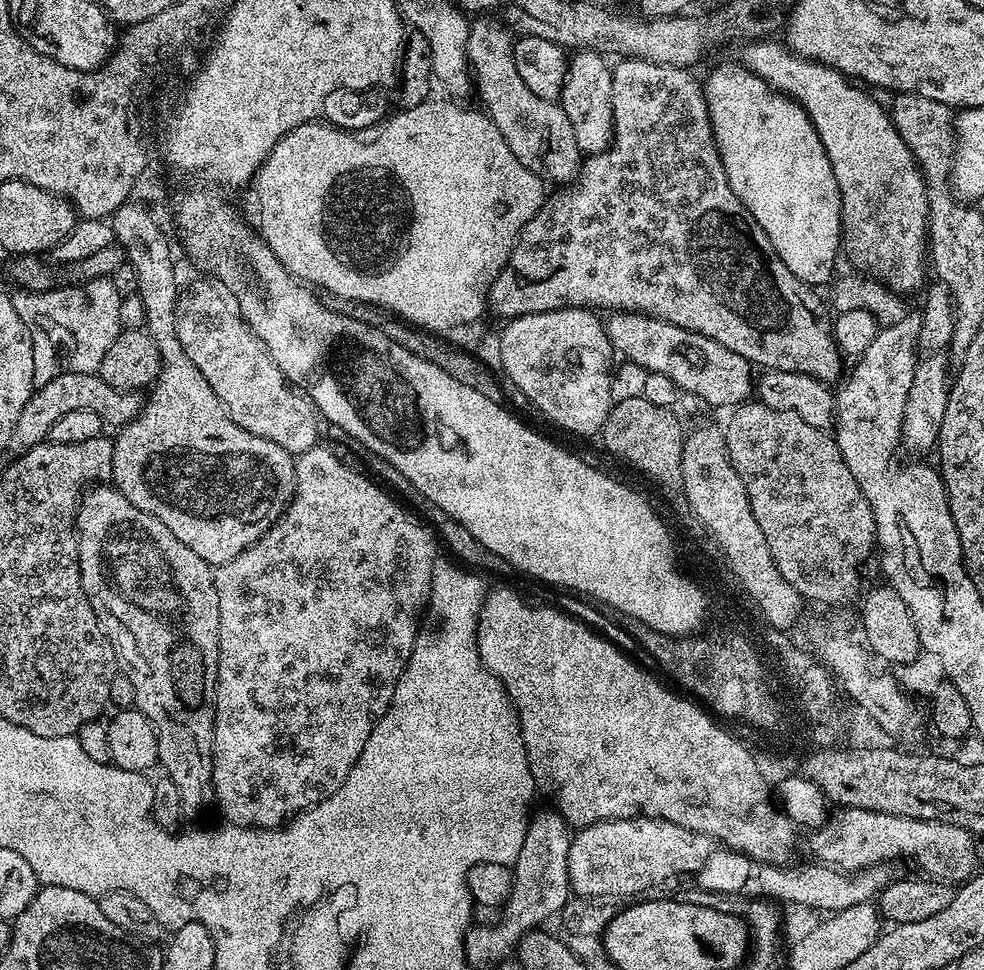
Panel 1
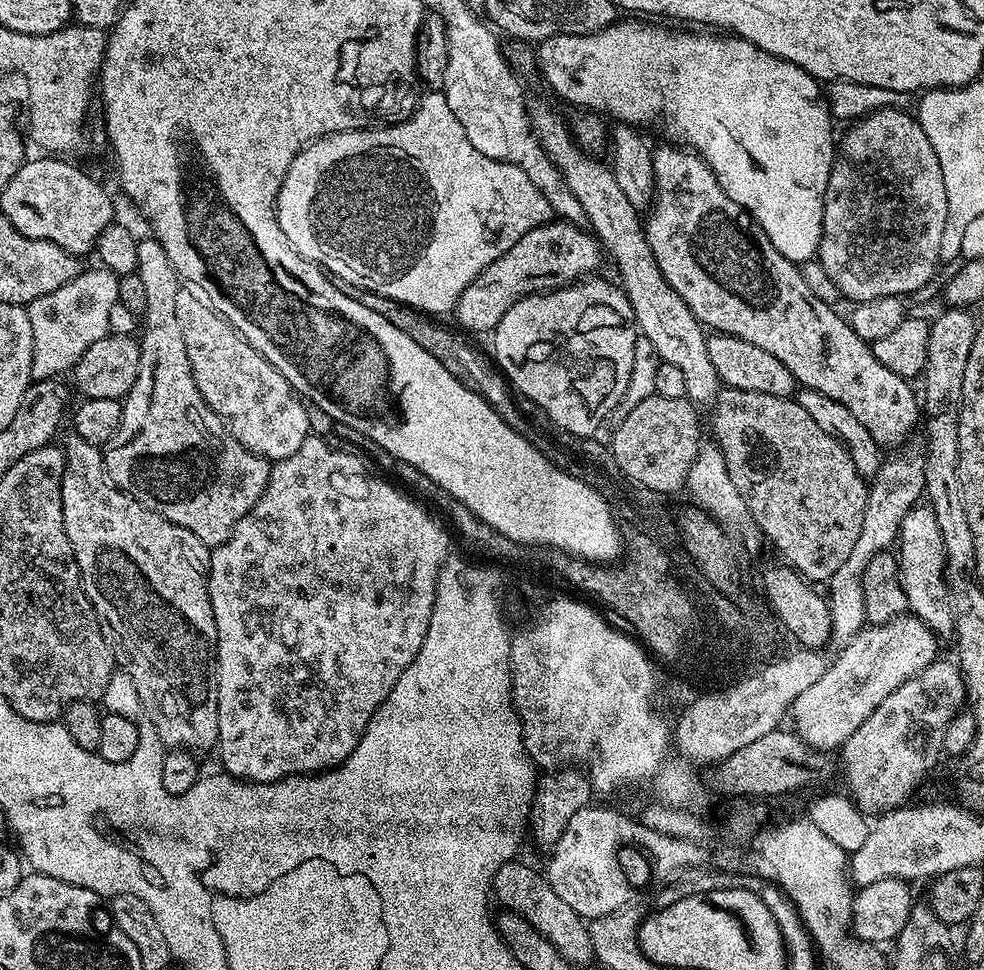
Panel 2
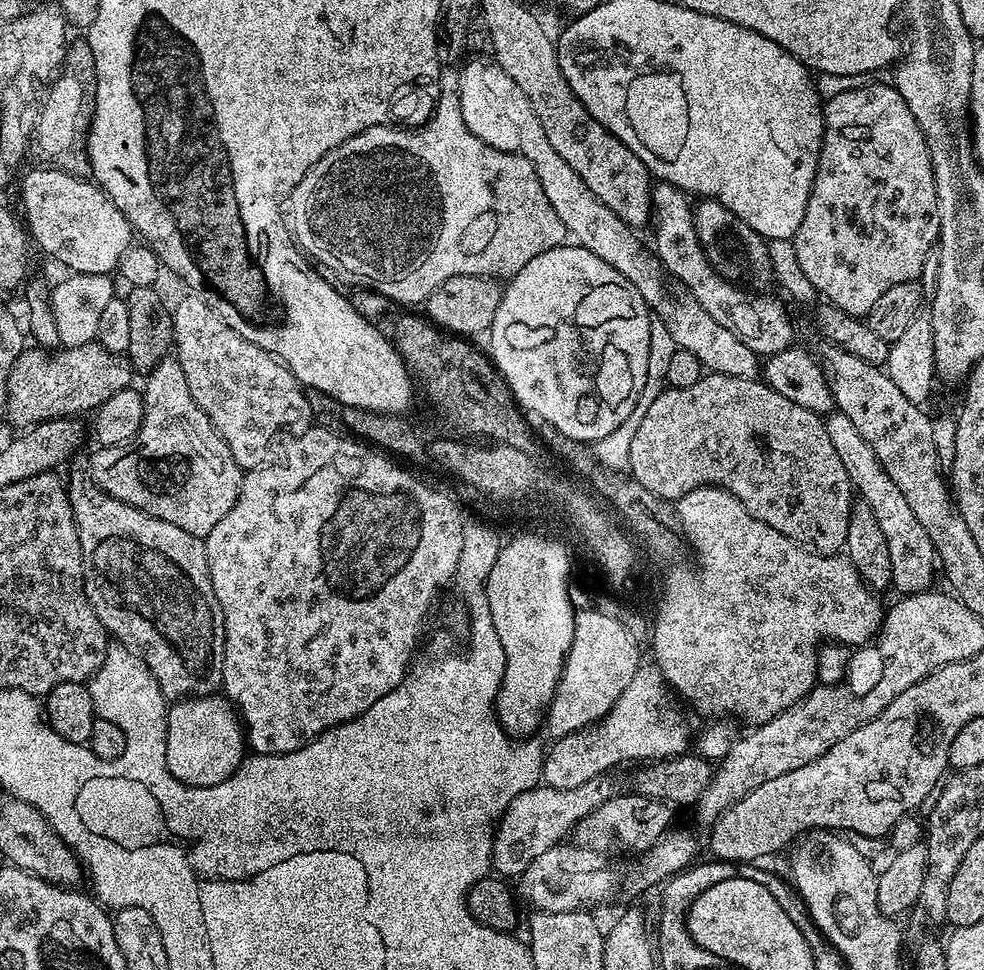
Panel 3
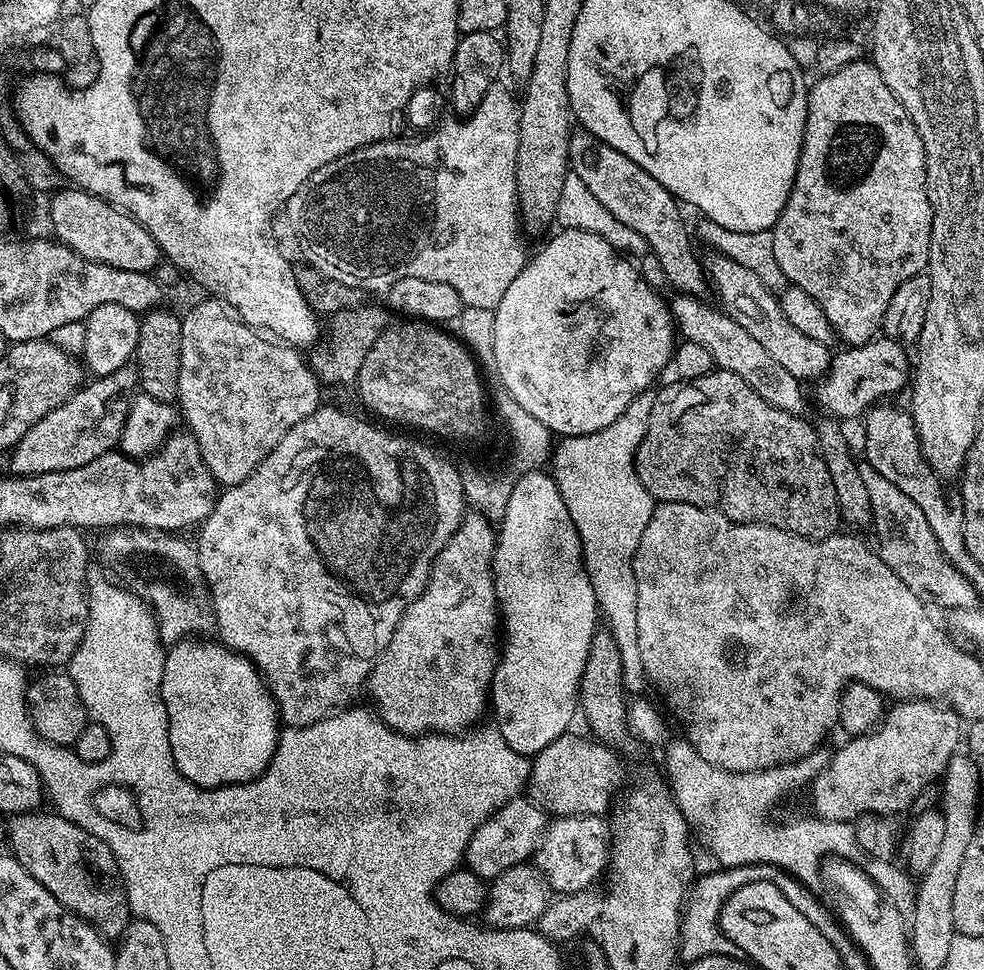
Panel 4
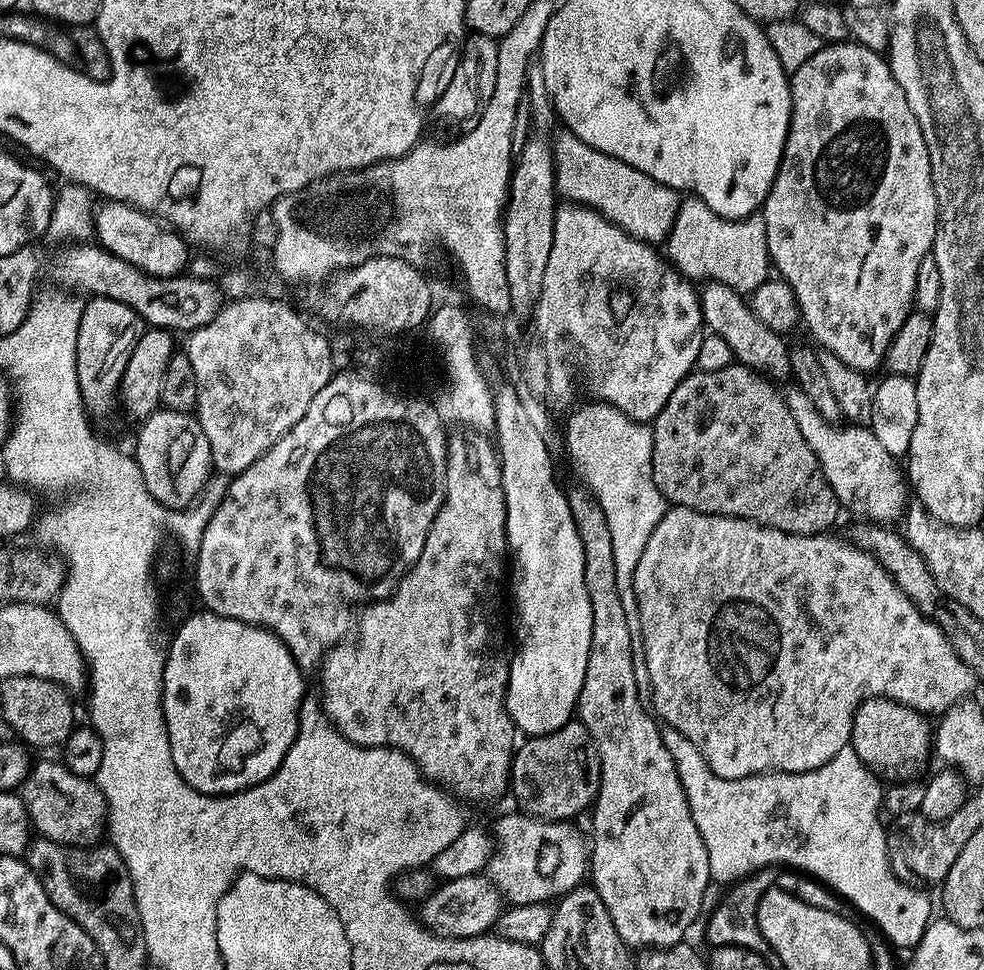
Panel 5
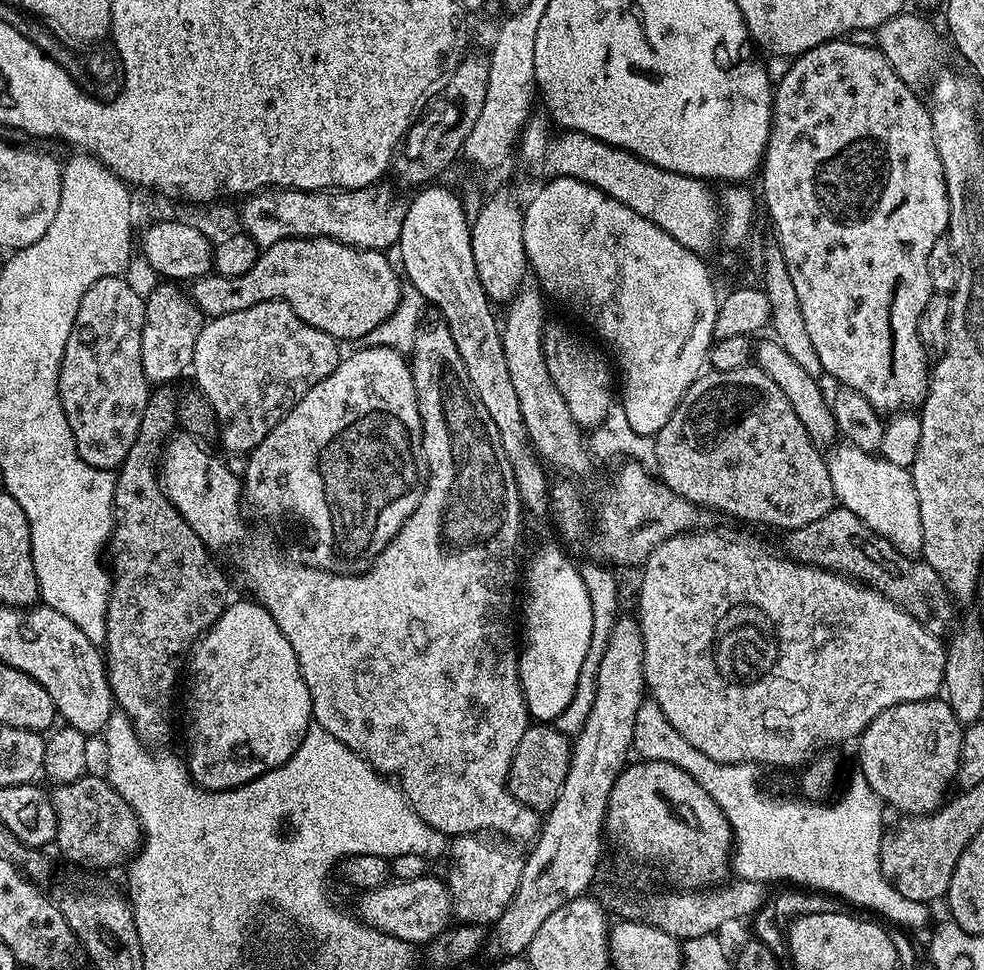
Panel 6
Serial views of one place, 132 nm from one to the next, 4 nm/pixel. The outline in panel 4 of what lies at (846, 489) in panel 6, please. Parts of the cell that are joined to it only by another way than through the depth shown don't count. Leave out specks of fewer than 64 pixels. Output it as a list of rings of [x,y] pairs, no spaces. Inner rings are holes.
[[[676,294],[673,297],[670,300],[670,311],[675,331],[685,340],[698,342],[698,346],[710,354],[713,365],[719,371],[738,374],[738,378],[742,378],[742,382],[746,382],[746,386],[750,386],[758,398],[766,398],[766,402],[770,402],[770,406],[778,406],[778,410],[797,414],[805,411],[801,380],[774,362],[766,349],[747,330],[742,330],[742,326],[738,326],[738,322],[729,313],[714,306],[711,308],[703,304],[703,299],[694,296]]]

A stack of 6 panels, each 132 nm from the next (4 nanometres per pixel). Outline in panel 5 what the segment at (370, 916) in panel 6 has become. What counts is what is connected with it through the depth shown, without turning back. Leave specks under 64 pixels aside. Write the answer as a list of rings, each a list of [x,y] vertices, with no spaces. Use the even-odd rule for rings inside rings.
[[[485,875],[445,880],[418,905],[418,919],[424,927],[439,936],[470,938],[485,935],[495,929],[496,920],[506,907],[506,901]]]

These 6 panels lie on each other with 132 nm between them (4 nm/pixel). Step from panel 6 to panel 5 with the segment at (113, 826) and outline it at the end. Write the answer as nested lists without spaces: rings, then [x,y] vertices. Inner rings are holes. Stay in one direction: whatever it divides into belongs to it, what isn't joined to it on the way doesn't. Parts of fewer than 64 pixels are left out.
[[[59,759],[40,760],[31,765],[28,777],[18,789],[20,801],[28,811],[28,822],[43,839],[53,840],[59,844],[74,844],[78,848],[87,848],[101,843],[108,822],[108,807],[104,796],[89,777],[75,776]]]

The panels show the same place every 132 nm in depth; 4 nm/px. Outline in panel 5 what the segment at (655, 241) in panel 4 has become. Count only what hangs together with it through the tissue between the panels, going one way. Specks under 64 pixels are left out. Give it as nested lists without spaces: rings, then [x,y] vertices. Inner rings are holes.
[[[708,282],[699,289],[698,295],[705,329],[711,335],[723,338],[739,363],[756,369],[757,372],[776,382],[792,376],[792,367],[788,357],[790,348],[789,345],[784,345],[785,337],[779,332],[770,330],[770,326],[758,322],[758,318],[754,318],[752,313],[751,303],[741,293],[735,292],[725,284]]]

